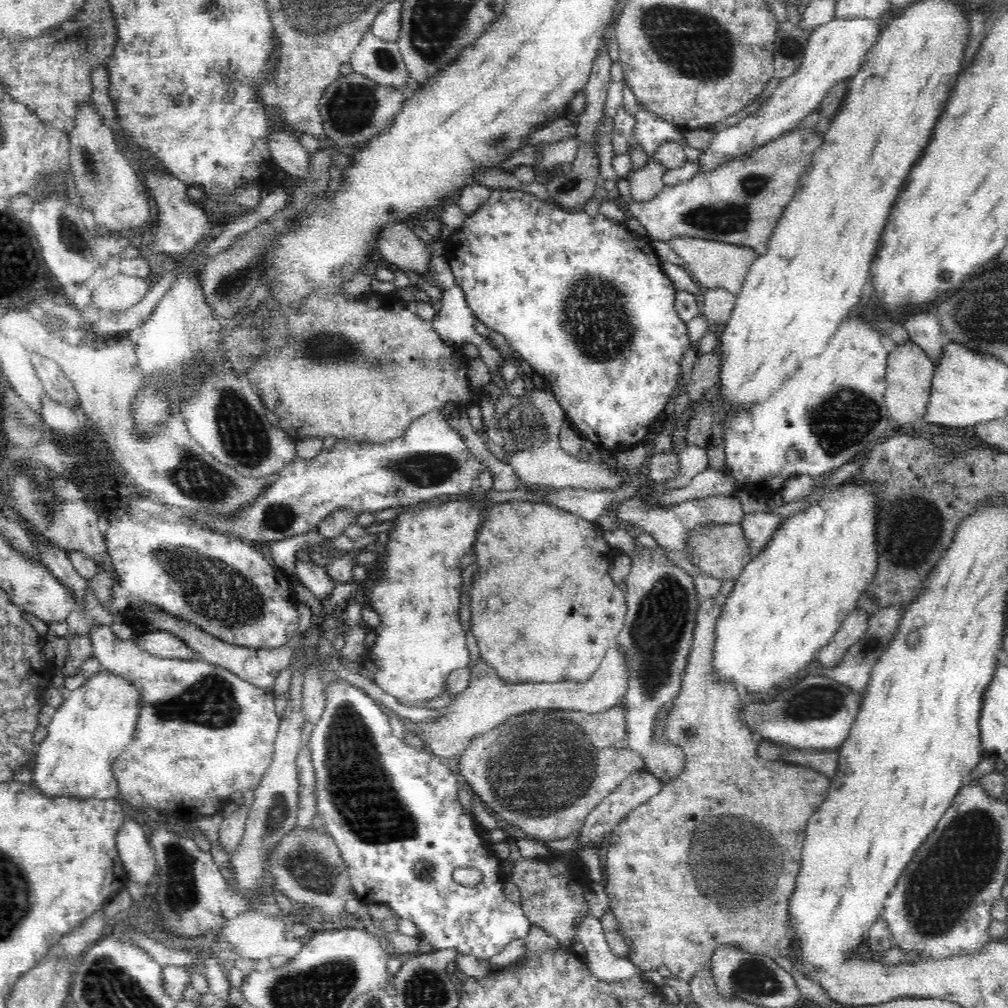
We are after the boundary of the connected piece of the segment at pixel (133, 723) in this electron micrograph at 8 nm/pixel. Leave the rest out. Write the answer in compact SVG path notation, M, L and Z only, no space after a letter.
M101 668L98 674L88 677L85 683L72 692L66 692L66 697L62 701L62 704L55 710L52 711L50 715L50 724L47 726L47 735L39 742L36 747L36 758L35 765L33 768L33 781L36 785L47 795L47 796L72 796L72 797L98 797L101 800L106 798L116 798L118 794L118 785L115 784L114 774L113 774L113 764L116 757L125 749L132 737L134 732L136 732L138 718L140 718L140 712L142 712L142 704L144 704L144 699L142 699L141 688L135 685L130 679L118 675L118 673Z

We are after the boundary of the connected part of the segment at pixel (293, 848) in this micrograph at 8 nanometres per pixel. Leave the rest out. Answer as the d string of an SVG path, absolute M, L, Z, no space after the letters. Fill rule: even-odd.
M296 826L287 832L274 846L274 850L268 852L265 870L269 874L271 882L276 884L276 888L280 890L279 892L287 896L290 901L309 904L318 908L318 912L324 915L338 916L345 910L344 906L348 900L357 898L352 879L350 879L349 864L342 857L342 852L336 845L335 839L325 828L298 828Z

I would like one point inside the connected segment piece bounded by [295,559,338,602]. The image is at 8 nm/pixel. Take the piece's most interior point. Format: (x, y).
(316, 578)

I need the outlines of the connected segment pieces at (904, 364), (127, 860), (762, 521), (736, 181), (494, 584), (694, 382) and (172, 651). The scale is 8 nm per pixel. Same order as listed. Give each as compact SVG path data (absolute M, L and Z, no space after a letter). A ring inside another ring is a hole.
M912 340L904 344L890 344L886 362L885 405L893 424L915 424L920 422L923 409L930 394L930 383L934 378L935 361Z
M124 820L115 833L115 848L127 881L145 886L156 873L155 852L144 828L134 820Z
M756 511L745 514L741 527L747 548L752 551L761 551L782 520L784 518L780 514L771 511Z
M791 130L773 138L760 148L747 152L744 156L730 159L709 171L699 171L694 177L674 186L663 185L652 200L628 202L630 217L639 220L648 238L668 242L673 238L702 238L726 244L751 248L758 257L766 252L767 242L783 208L790 202L797 188L797 182L810 164L814 151L822 144L822 135L816 130Z
M508 501L500 504L490 505L490 512L486 514L486 518L484 521L481 521L482 526L480 526L479 531L477 532L477 540L474 544L474 552L477 554L477 564L478 564L478 574L480 574L480 578L477 581L474 581L472 584L472 588L470 588L470 605L469 609L471 610L471 623L472 628L471 632L475 636L475 640L477 641L478 648L480 650L480 654L484 657L484 660L488 662L488 664L492 665L492 667L498 669L498 675L502 676L502 679L506 679L509 681L526 681L527 683L541 683L541 682L558 682L563 680L573 680L573 681L583 681L587 678L590 678L597 671L598 665L604 660L606 656L606 651L617 642L618 634L623 629L623 625L625 624L625 616L626 616L626 598L624 597L624 592L620 590L620 587L614 584L614 580L612 580L612 576L610 576L610 564L613 564L614 554L612 553L607 540L603 537L603 531L598 528L598 526L594 522L590 522L589 520L584 520L579 516L574 516L565 510L560 508L554 508L553 506L546 506L545 504L540 503L530 503L528 501Z
M703 353L700 357L696 359L687 387L688 398L692 402L699 400L706 389L720 383L722 377L721 358L714 353Z
M146 632L141 635L135 638L136 644L154 656L167 659L196 659L196 651L170 632ZM141 635L144 635L144 638L141 638Z

